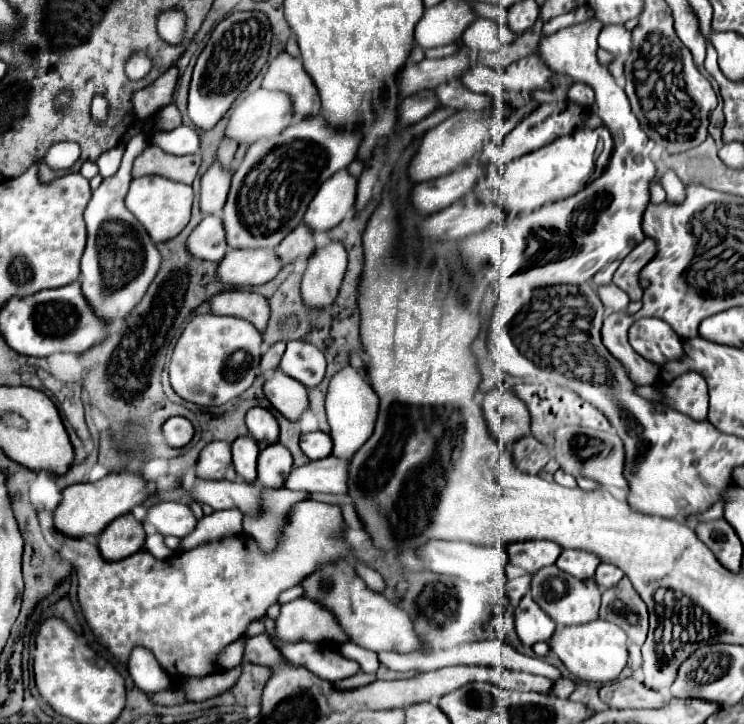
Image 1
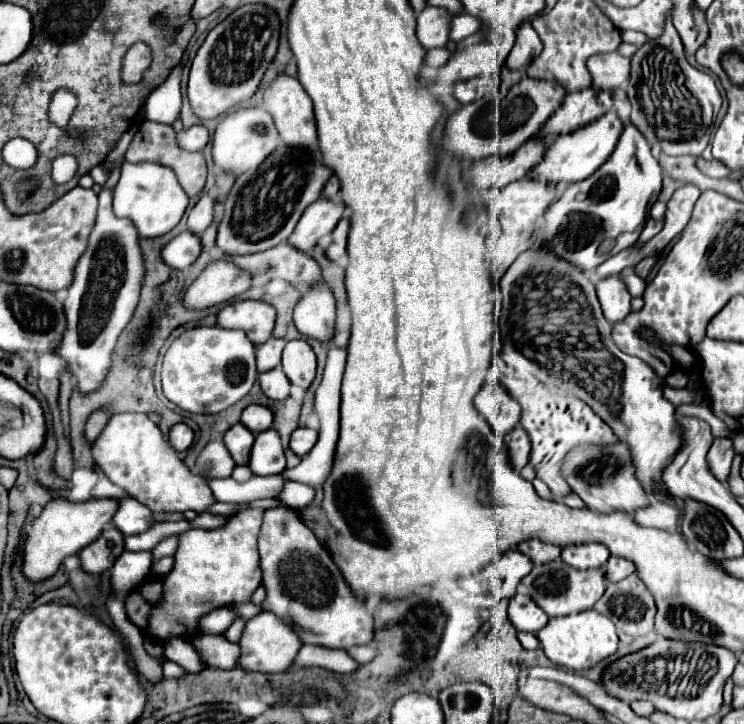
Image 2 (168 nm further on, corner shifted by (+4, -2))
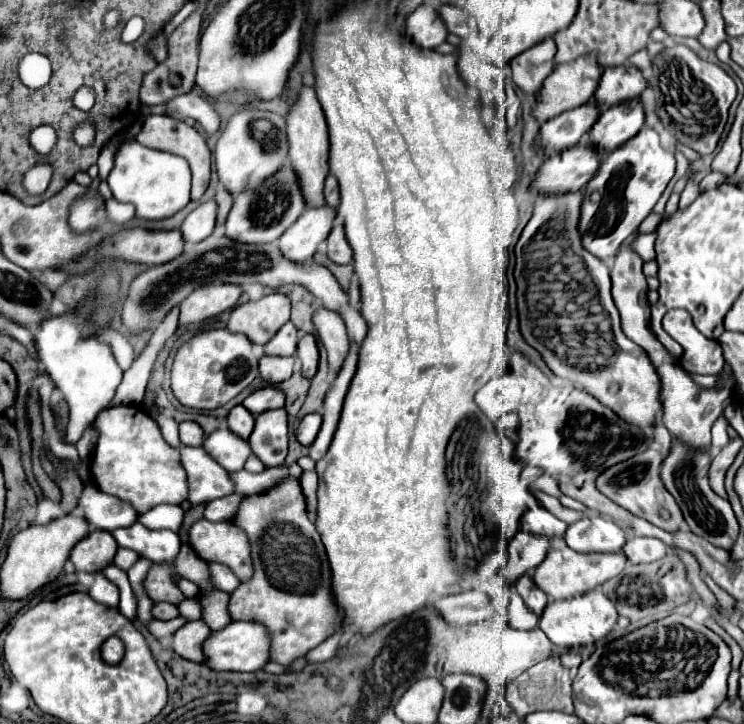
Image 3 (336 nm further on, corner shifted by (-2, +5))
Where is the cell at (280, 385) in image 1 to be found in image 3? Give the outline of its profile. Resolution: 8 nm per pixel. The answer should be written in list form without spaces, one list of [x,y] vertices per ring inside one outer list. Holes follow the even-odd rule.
[[[262,356],[260,358],[260,376],[270,384],[280,384],[288,380],[294,372],[294,358],[288,356]]]

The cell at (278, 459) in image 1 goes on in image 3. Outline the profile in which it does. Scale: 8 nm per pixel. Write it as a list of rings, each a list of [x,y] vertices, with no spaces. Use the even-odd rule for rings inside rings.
[[[276,408],[256,416],[256,424],[248,442],[252,446],[252,452],[264,462],[264,466],[282,466],[288,454],[286,410]]]

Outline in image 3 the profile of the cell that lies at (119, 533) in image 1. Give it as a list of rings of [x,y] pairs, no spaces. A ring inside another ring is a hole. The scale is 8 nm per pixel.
[[[94,530],[72,548],[70,562],[76,566],[76,572],[100,572],[112,562],[116,550],[118,544],[110,532]]]

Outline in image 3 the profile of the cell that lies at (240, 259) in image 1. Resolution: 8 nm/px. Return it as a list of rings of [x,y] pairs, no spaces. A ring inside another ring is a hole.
[[[214,284],[214,286],[202,286],[194,290],[180,304],[178,326],[196,324],[224,310],[230,310],[238,302],[240,294],[242,294],[242,288],[234,284]]]

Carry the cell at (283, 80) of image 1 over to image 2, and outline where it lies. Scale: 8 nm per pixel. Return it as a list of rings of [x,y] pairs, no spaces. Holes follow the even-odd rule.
[[[278,73],[264,89],[264,109],[274,117],[276,129],[286,145],[292,147],[312,147],[316,143],[316,119],[312,109],[312,99],[302,89],[296,77]]]

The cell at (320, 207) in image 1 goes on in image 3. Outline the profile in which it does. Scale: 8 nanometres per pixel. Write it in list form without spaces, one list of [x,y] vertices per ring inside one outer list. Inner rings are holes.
[[[328,206],[306,210],[278,240],[280,252],[290,262],[306,262],[310,260],[318,244],[324,242],[332,230],[334,222],[334,210]]]

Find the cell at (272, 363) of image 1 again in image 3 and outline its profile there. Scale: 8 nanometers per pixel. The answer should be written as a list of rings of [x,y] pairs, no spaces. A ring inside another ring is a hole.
[[[286,322],[286,326],[280,328],[278,334],[264,346],[264,354],[270,354],[270,356],[294,356],[298,338],[300,336],[298,336],[296,326],[292,326],[292,322]]]

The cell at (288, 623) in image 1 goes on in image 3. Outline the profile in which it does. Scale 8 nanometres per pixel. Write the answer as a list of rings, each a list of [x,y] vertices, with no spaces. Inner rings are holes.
[[[230,622],[218,632],[212,632],[208,640],[202,644],[204,650],[204,666],[220,672],[256,672],[268,662],[268,650],[270,650],[270,638],[264,626],[258,626],[258,622]]]

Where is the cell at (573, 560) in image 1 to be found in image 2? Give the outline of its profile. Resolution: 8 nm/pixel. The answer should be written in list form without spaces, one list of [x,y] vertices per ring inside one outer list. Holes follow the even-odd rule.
[[[600,543],[588,545],[568,545],[562,549],[562,561],[566,565],[574,565],[574,569],[600,569],[608,561],[610,553]]]

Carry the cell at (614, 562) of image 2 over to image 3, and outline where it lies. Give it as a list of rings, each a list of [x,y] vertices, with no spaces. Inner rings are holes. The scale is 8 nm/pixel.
[[[632,538],[626,542],[624,552],[632,564],[648,564],[666,556],[666,544],[656,538]]]

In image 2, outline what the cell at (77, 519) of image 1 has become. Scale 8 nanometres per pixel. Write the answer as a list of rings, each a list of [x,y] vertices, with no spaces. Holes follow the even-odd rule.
[[[56,497],[46,503],[40,517],[34,521],[32,531],[24,543],[24,573],[30,581],[42,581],[58,571],[64,557],[78,553],[90,545],[114,517],[116,499],[90,499],[90,501],[68,501],[66,497]]]

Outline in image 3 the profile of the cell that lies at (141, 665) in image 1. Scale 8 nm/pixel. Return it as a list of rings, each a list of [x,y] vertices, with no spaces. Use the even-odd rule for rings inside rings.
[[[118,548],[118,550],[116,550],[114,564],[120,566],[122,570],[128,570],[136,560],[138,560],[138,554],[136,554],[134,550],[128,550],[128,548]]]

